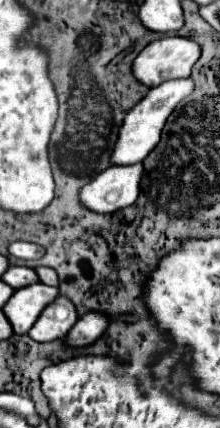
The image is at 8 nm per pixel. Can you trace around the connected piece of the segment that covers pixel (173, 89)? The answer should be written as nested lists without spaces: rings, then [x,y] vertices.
[[[177,78],[177,80],[169,80],[169,82],[163,82],[155,88],[151,88],[149,94],[135,108],[131,108],[129,114],[125,116],[111,162],[113,164],[143,162],[145,156],[157,146],[157,140],[161,140],[161,132],[163,132],[163,126],[165,126],[165,120],[169,118],[169,114],[175,110],[175,106],[181,100],[185,100],[185,96],[189,96],[193,92],[193,88],[195,88],[193,78]]]

